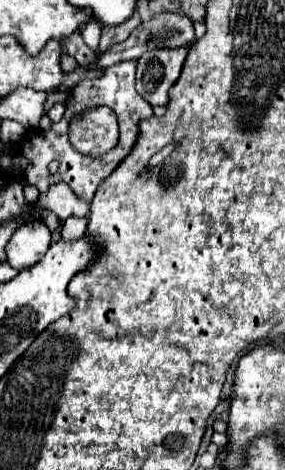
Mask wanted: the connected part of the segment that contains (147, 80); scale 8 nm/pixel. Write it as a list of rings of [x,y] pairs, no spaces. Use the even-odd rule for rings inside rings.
[[[190,44],[144,52],[136,62],[136,90],[152,106],[168,104],[168,88],[178,80]]]

